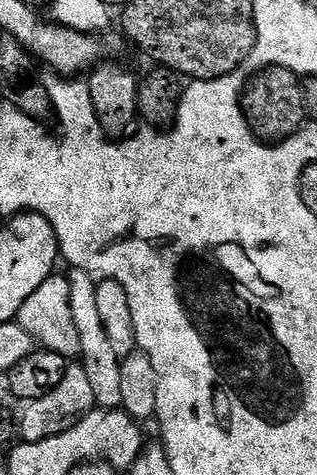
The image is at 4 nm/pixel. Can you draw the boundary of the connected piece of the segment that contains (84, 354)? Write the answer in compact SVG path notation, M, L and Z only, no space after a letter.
M69 269L66 274L70 288L70 312L74 315L74 328L78 328L80 341L79 361L82 363L90 388L94 391L96 406L105 410L115 410L122 400L122 376L120 364L122 359L110 348L110 340L106 340L106 328L102 328L102 320L98 316L96 301L97 279L86 272Z

